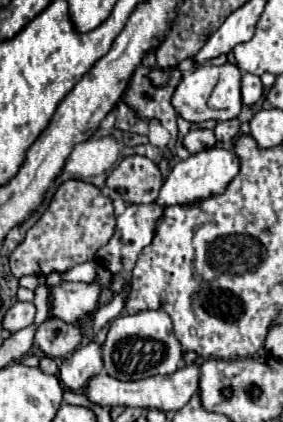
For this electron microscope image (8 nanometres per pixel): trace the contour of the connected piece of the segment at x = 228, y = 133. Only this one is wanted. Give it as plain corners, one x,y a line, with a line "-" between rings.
231,119
231,121
219,121
215,127
215,137
219,143
231,143
237,133
239,133
239,119

